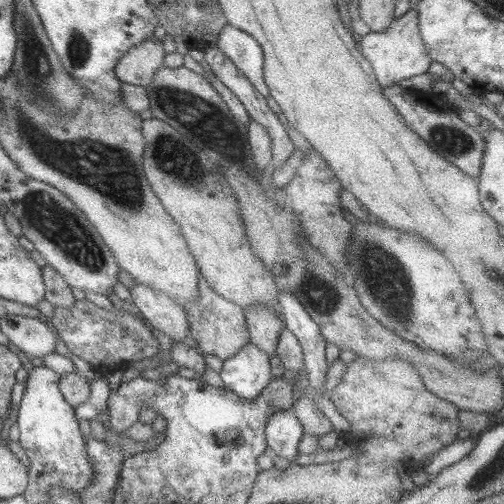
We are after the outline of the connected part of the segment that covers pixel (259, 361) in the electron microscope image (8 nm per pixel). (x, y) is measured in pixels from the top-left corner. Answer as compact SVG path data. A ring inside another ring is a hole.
M250 341L236 355L223 361L223 369L219 373L224 384L242 398L254 400L266 388L273 377L270 369L270 357L256 343Z

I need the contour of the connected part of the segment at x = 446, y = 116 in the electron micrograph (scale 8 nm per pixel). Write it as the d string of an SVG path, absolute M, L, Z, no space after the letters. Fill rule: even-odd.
M399 84L386 87L383 93L403 116L403 121L410 127L410 130L414 130L414 133L424 139L437 154L454 164L464 174L479 178L486 141L484 141L482 128L472 128L461 119L459 115L462 110L461 106L453 104L441 93L407 89Z

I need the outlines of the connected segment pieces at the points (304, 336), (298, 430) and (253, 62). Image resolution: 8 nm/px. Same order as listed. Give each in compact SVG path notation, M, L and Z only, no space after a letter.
M291 290L280 291L279 301L285 326L298 337L302 345L309 384L318 394L324 395L323 386L329 369L325 351L328 342Z
M276 410L265 424L267 446L275 455L296 462L297 446L305 435L303 424L292 410Z
M227 24L219 34L217 47L265 97L269 96L264 76L265 56L259 42L250 34Z

